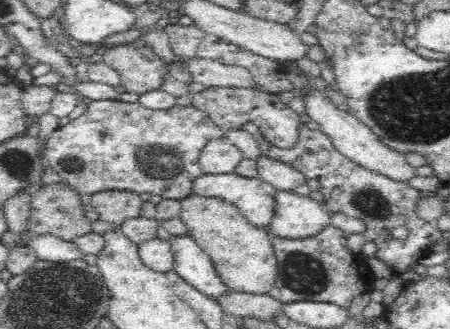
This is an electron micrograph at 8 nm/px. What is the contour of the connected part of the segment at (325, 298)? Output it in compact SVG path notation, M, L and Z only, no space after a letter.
M330 224L307 238L270 237L278 260L277 282L270 296L282 304L316 301L335 304L347 311L356 296L373 290L373 273L359 255L350 251L347 235L341 229Z

